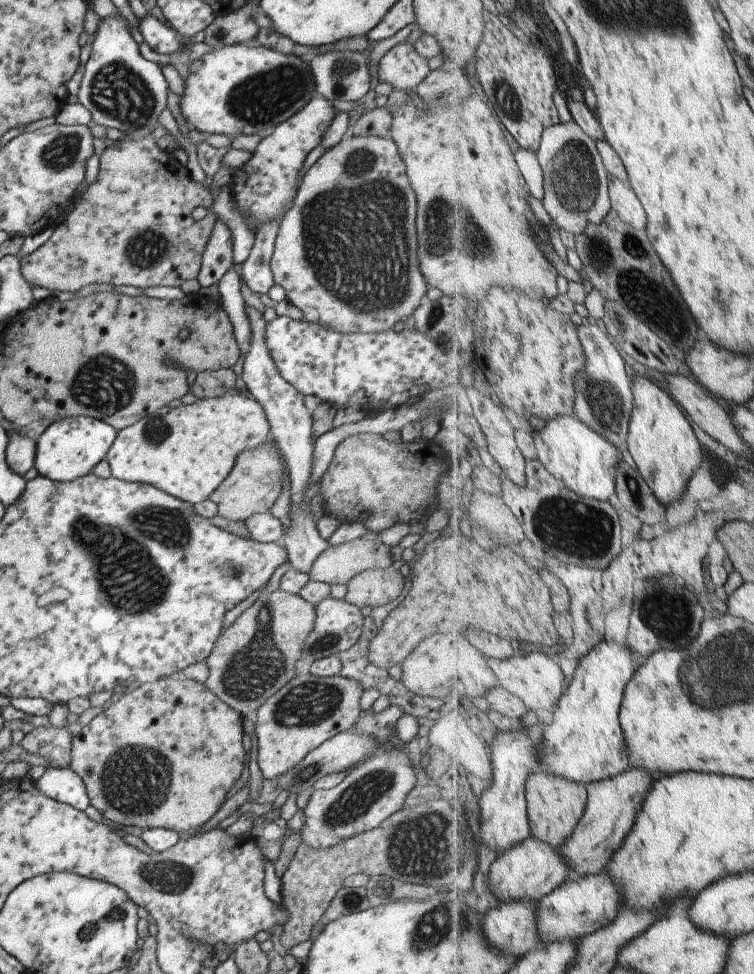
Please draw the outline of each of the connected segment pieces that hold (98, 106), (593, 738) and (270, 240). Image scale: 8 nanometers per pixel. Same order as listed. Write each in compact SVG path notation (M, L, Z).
M115 9L116 15L101 17L95 28L95 38L91 52L77 91L77 103L89 112L90 119L97 125L114 128L126 132L126 141L135 141L150 137L156 129L161 111L166 106L168 87L161 74L160 67L155 62L149 62L138 52L138 44L128 32L127 20Z
M603 638L603 642L595 646L595 650L591 650L585 658L581 658L579 668L573 680L570 680L571 686L566 688L566 693L563 694L553 712L552 723L542 727L540 737L542 745L537 748L539 748L541 764L545 771L550 771L567 780L583 782L587 786L591 782L619 776L630 768L630 755L627 752L627 740L620 722L620 714L627 686L630 685L637 670L635 657L637 658L635 650L631 650L631 646L627 646L626 643L620 645Z
M281 218L267 222L254 231L254 240L245 261L241 264L240 280L255 294L266 294L274 284L270 259Z

